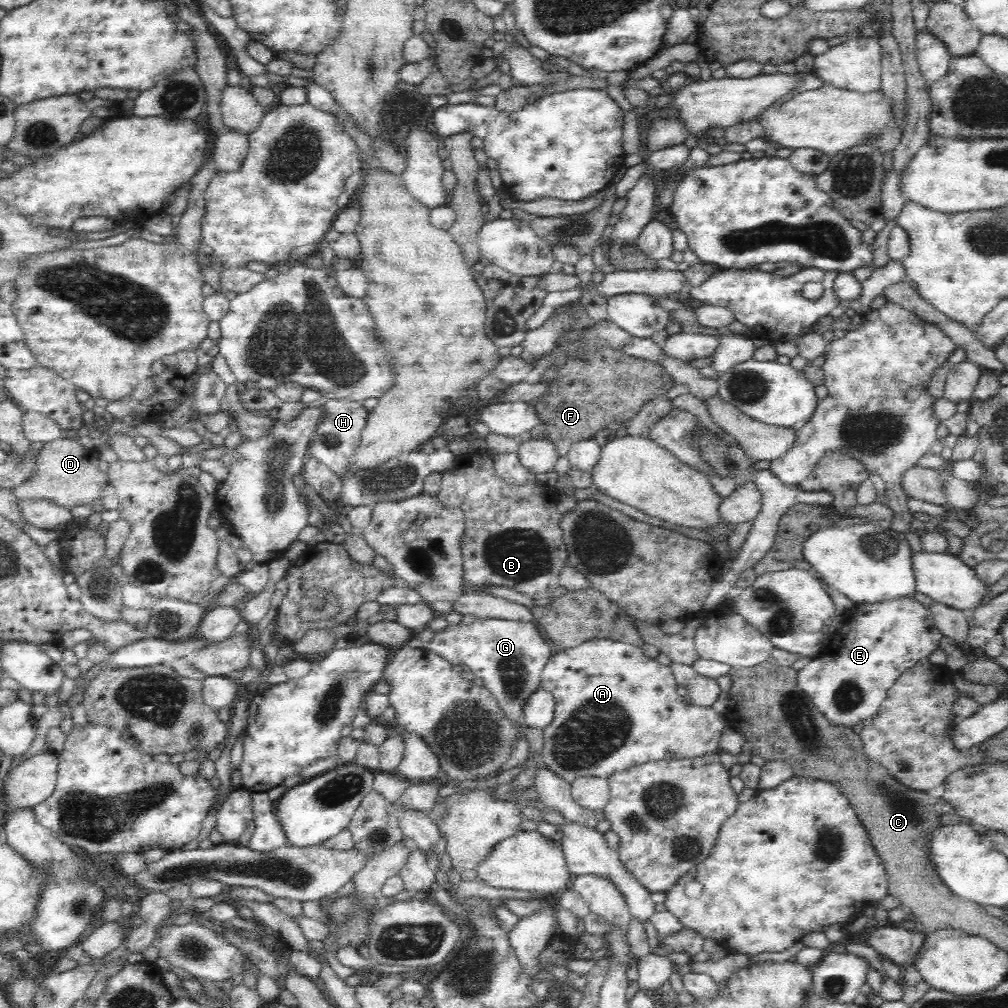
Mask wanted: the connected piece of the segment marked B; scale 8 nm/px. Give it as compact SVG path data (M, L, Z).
M486 450L464 453L452 469L441 471L438 500L459 506L465 514L462 541L465 580L470 584L504 586L535 598L550 598L560 586L559 576L568 566L561 537L558 492L540 482L512 486L496 474L494 459Z

